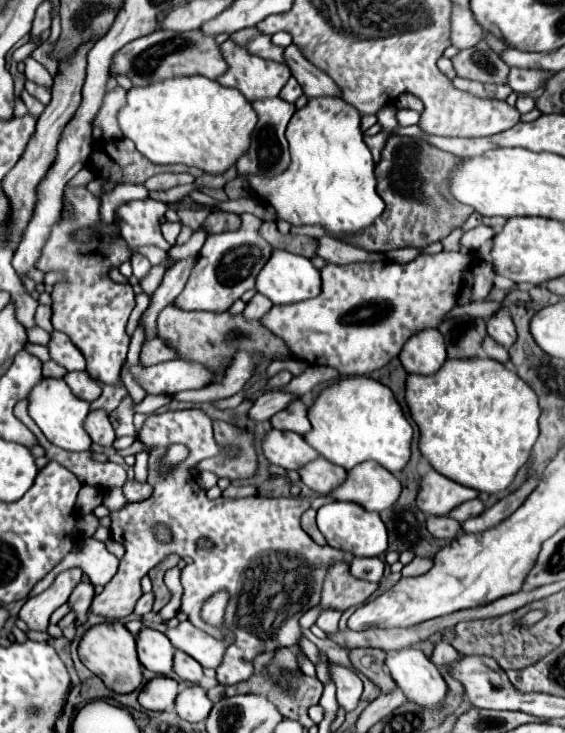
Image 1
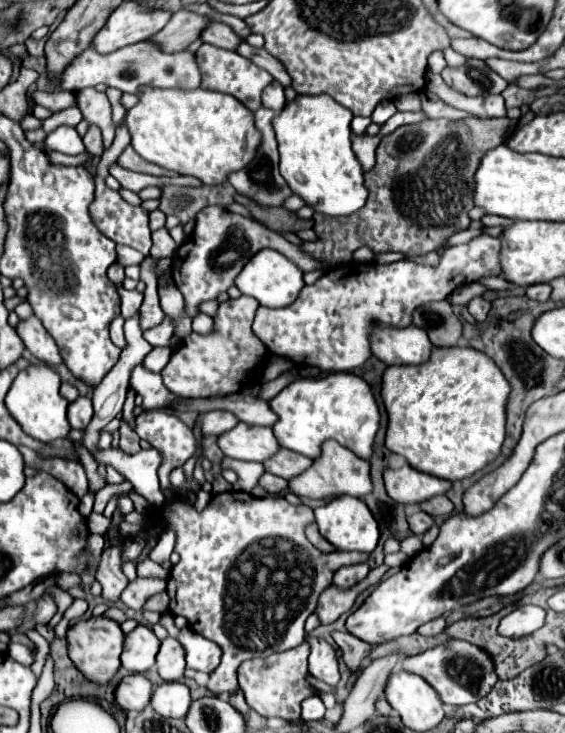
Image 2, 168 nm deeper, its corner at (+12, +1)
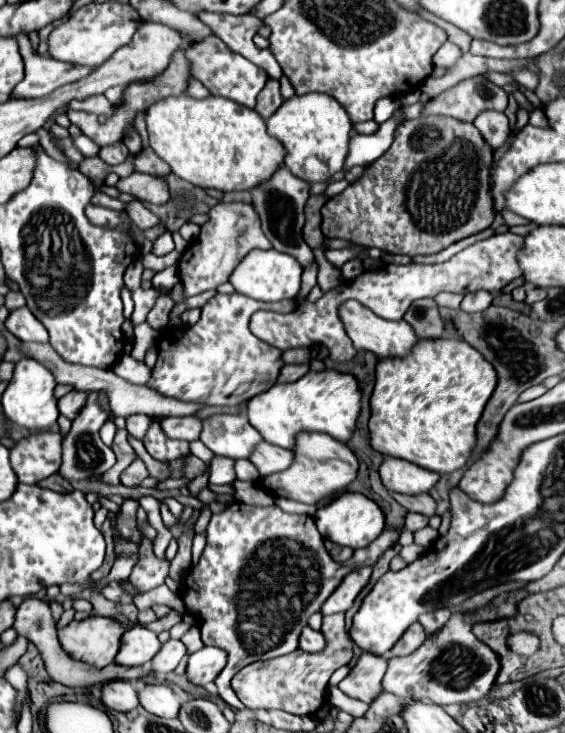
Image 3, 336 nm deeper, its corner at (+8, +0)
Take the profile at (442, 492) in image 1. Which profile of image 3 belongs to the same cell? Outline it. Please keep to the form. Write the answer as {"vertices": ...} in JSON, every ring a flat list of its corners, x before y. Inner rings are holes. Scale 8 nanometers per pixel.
{"vertices":[[386,458,380,466,380,478,388,492,414,496,430,492,438,484,440,474,426,468,418,468,406,460]]}

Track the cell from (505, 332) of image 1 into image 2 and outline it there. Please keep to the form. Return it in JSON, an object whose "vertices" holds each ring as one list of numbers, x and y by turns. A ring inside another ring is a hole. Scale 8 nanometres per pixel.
{"vertices":[[474,297,470,303,468,303,468,311,470,315,476,319,476,321,484,321,488,311,490,311,490,301,482,299,482,297]]}

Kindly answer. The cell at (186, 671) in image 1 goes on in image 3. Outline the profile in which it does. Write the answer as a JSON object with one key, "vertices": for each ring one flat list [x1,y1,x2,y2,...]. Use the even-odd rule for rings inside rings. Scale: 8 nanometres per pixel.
{"vertices":[[168,640,160,652,152,658,152,670,156,674,170,674,180,664,180,660,188,654,186,646,180,640]]}

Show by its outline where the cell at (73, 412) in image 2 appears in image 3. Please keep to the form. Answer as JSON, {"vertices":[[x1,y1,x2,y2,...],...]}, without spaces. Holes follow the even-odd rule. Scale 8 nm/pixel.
{"vertices":[[72,390,72,392,68,392,66,396,62,396,62,398,58,400,58,410,60,410,60,414,64,414,66,418,74,420,74,418,80,414,80,410,84,408,84,402,86,402,86,392]]}

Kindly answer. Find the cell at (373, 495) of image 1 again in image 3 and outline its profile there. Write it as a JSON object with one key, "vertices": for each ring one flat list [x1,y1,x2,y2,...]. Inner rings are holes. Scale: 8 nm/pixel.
{"vertices":[[300,434,296,438,294,454,296,458,288,470,262,478,258,486,272,492,274,496,292,498,304,504,320,504,328,500,334,492,344,490,358,476,360,462,356,454,346,444,336,442,334,438,328,438,326,434]]}

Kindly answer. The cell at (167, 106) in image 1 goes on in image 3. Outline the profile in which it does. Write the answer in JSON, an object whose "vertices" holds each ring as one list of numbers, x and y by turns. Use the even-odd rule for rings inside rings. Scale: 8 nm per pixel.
{"vertices":[[180,94,164,98,146,110,146,126,150,148,170,164,176,176,200,188,250,190,272,176,286,156,282,142,268,134,266,122,256,110,222,96,196,100]]}

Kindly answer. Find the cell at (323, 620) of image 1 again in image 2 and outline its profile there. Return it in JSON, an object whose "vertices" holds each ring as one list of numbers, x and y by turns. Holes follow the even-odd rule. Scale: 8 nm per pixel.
{"vertices":[[336,631,336,633,332,633,332,637,334,637,334,641,338,643,338,647,342,649,344,657,346,657,344,663,346,663,346,667,350,669,350,673,358,671,358,669,362,667,364,659,370,655,372,645,360,641,358,637,354,637,354,635,350,635,350,633,338,633,338,631]]}

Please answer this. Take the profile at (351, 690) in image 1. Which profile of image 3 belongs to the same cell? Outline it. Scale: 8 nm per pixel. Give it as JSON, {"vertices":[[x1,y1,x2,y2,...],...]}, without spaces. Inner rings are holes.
{"vertices":[[304,628,302,634,300,634,300,648,306,650,306,652,318,652,318,650,324,650,326,646,326,640,322,636,322,632,316,632,312,628]]}

